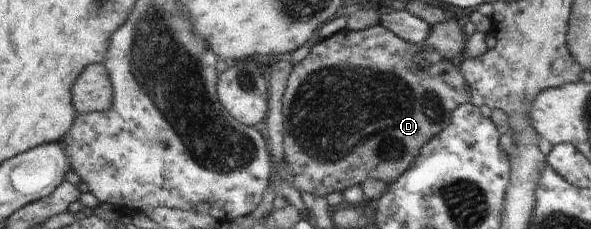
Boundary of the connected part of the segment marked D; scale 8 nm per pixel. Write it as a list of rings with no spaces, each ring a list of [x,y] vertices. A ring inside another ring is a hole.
[[[381,24],[368,27],[361,31],[351,31],[343,29],[333,34],[329,39],[323,38],[311,53],[302,61],[293,66],[291,74],[288,76],[287,87],[281,98],[283,112],[284,129],[284,163],[290,174],[290,185],[299,193],[308,191],[317,197],[325,197],[334,191],[343,192],[349,186],[363,183],[367,178],[381,179],[383,183],[392,184],[404,171],[413,165],[415,158],[419,155],[422,145],[425,145],[431,138],[439,135],[452,120],[452,111],[461,104],[469,104],[472,98],[470,87],[465,81],[463,74],[455,68],[452,62],[442,59],[430,67],[422,67],[415,62],[415,55],[422,46],[405,41],[391,30]],[[383,133],[383,149],[379,149],[379,135]]]

